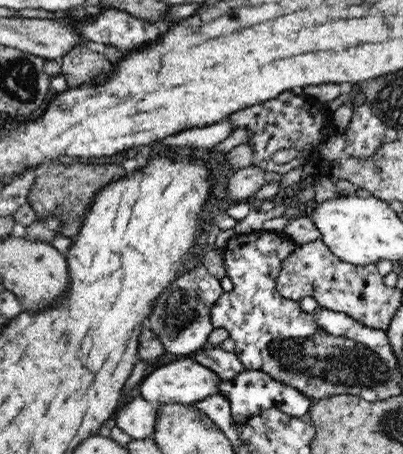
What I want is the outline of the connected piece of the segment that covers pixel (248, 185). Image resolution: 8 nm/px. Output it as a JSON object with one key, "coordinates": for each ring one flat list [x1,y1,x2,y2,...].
{"coordinates":[[255,163,246,168,236,170,228,183,228,199,226,204,242,202,243,199,252,199,258,190,266,184,264,179,267,171]]}

